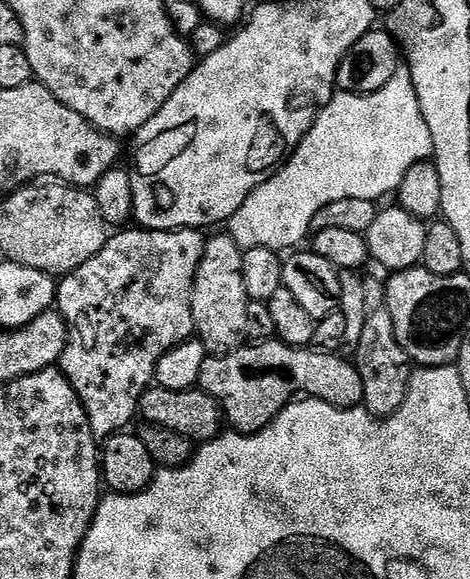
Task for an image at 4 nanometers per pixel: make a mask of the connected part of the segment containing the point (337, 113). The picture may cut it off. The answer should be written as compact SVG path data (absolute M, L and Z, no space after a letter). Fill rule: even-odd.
M400 66L396 70L396 74L392 78L392 82L388 82L388 86L384 86L384 90L376 90L376 94L368 94L367 96L353 96L347 92L338 92L334 95L325 108L319 111L318 116L314 119L314 124L308 130L308 134L298 143L298 147L290 153L285 164L277 169L273 174L266 177L264 183L259 184L255 188L254 193L244 202L244 206L240 206L240 210L236 210L236 214L230 217L228 221L228 235L235 240L237 244L243 248L267 248L279 254L285 253L287 250L294 250L299 247L298 244L302 239L309 237L312 232L312 225L316 214L320 214L320 210L324 210L324 206L328 206L332 202L344 202L344 198L364 198L365 200L381 201L381 196L397 193L398 188L404 182L404 174L408 174L408 170L412 170L414 164L419 164L425 160L430 160L434 154L434 143L432 142L432 134L428 130L428 122L424 122L424 114L420 110L420 102L416 98L416 86L412 86L412 78L410 77L410 69L406 66Z

